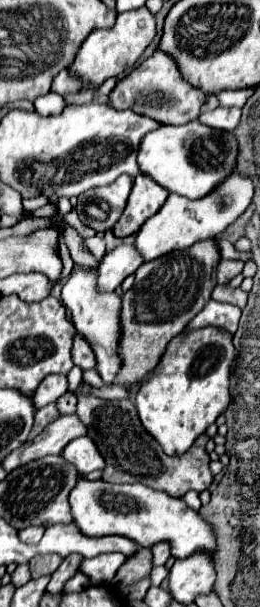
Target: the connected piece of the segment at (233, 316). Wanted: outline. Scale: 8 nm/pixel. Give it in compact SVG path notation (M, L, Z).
M209 301L205 305L205 309L189 323L191 329L199 329L199 327L207 327L207 325L215 325L215 327L223 327L231 333L237 331L237 323L241 317L241 309L237 305L231 303L221 303L221 301Z

